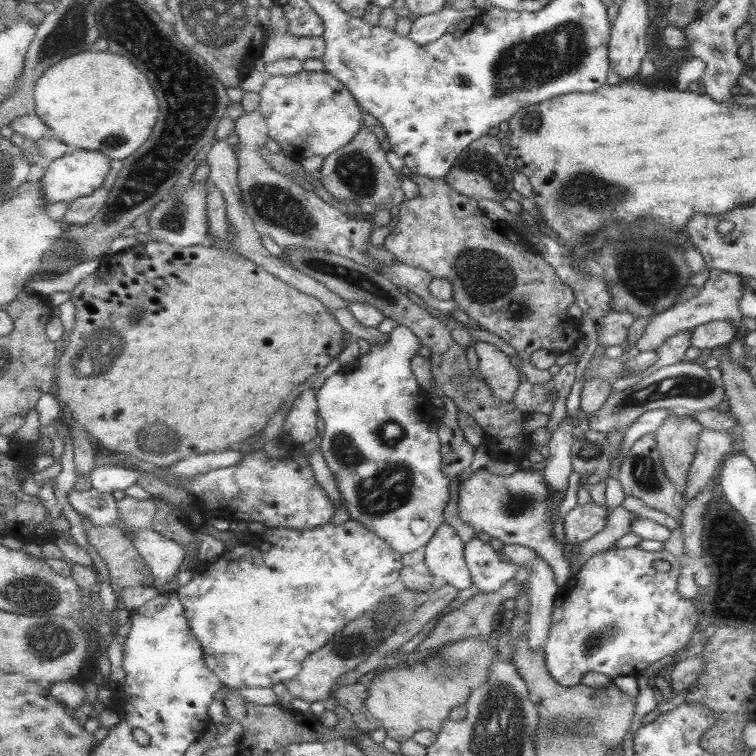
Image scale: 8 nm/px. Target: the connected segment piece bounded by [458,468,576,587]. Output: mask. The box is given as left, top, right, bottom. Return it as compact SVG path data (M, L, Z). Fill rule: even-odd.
M482 468L468 480L462 480L459 496L460 516L476 532L486 532L504 544L516 543L534 548L552 565L556 584L560 587L576 576L576 572L572 572L571 560L566 558L569 547L562 540L556 540L556 532L552 531L556 528L553 523L555 514L551 510L555 490L546 480L544 471L520 468L512 475L503 476Z

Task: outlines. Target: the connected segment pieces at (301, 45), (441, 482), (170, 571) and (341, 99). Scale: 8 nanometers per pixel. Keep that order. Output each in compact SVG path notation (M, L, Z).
M293 37L268 38L263 46L261 60L266 64L276 62L282 58L324 58L327 51L326 41L323 39L298 39Z
M398 324L394 333L390 334L388 344L380 344L373 347L371 352L362 356L352 365L346 365L325 380L319 391L319 407L321 418L325 421L326 430L321 442L321 450L332 467L337 478L339 489L341 490L348 504L350 516L354 520L359 520L374 532L377 532L384 540L387 540L398 552L408 554L420 549L426 549L428 544L434 538L434 535L443 526L446 520L444 512L452 500L450 496L450 486L452 486L452 477L449 477L443 471L443 444L440 436L440 424L442 419L436 415L436 406L429 393L418 382L414 370L412 370L412 358L420 355L420 348L424 347L421 338L406 325Z
M153 528L140 529L135 534L135 543L146 563L152 567L157 580L155 586L172 584L184 564L188 544L180 544Z
M304 69L295 75L270 76L262 95L261 111L266 116L271 138L283 146L283 152L295 161L310 156L330 155L348 146L363 130L363 107L352 90L330 71Z

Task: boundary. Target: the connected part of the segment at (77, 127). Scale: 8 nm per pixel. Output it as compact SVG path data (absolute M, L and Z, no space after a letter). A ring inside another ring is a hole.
M86 51L57 62L40 77L35 114L46 121L55 138L73 149L102 151L113 160L126 160L151 139L160 118L160 100L148 76L133 60L107 51Z

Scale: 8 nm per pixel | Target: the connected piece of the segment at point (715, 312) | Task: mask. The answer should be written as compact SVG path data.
M711 269L710 276L700 290L698 296L680 301L674 307L660 312L650 318L650 322L644 328L644 334L636 342L636 348L641 351L656 351L660 349L662 342L667 338L675 336L682 331L696 329L700 324L707 324L712 321L730 320L742 325L743 315L740 311L740 300L744 292L744 281L742 276L718 269Z

